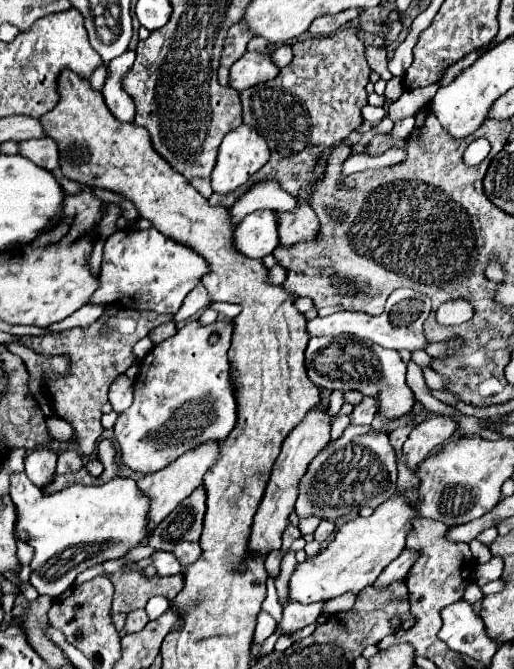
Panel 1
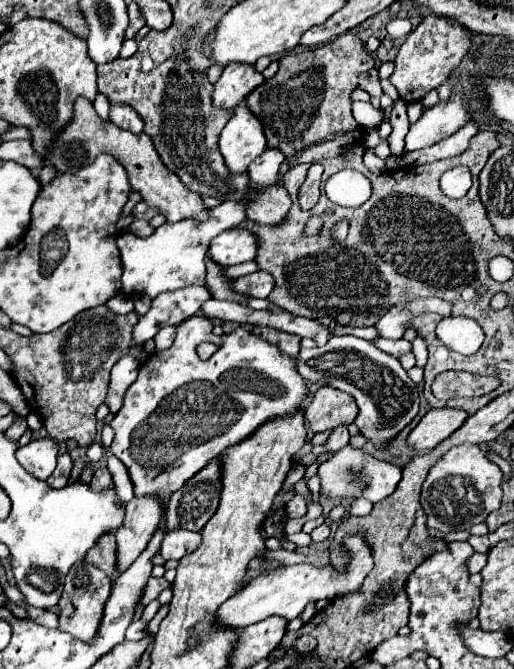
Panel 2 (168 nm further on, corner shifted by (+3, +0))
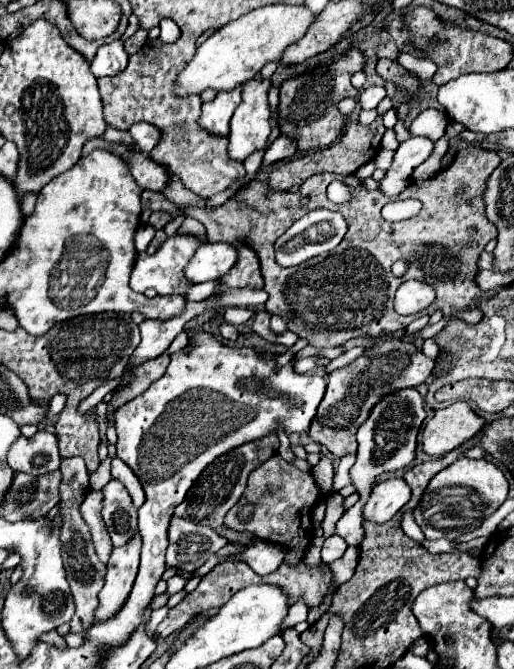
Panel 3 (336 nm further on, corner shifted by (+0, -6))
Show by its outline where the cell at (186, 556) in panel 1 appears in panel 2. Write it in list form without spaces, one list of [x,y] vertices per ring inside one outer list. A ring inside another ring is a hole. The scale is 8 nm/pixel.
[[[175,529],[169,531],[167,537],[161,543],[161,555],[165,559],[181,559],[189,553],[193,553],[197,549],[197,545],[201,543],[201,533],[193,533],[187,529]]]

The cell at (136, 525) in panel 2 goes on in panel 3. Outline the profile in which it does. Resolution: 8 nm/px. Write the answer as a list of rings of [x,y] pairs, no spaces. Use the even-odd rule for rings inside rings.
[[[134,535],[134,539],[128,545],[112,551],[110,561],[106,563],[106,583],[98,595],[100,605],[94,611],[92,625],[112,619],[124,607],[138,573],[140,545],[140,535]]]

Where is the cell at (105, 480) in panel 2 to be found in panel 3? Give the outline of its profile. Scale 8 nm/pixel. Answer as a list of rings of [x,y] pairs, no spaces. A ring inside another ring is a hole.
[[[112,479],[102,489],[102,493],[104,493],[102,517],[104,517],[106,525],[108,525],[112,545],[122,547],[136,533],[138,509],[132,505],[132,499],[130,499],[126,487],[118,479]]]

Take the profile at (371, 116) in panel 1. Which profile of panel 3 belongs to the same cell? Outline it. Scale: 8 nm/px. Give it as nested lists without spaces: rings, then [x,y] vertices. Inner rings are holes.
[[[374,85],[374,87],[368,87],[368,89],[364,89],[364,91],[360,93],[358,103],[360,103],[362,109],[376,109],[378,103],[380,103],[384,97],[386,97],[384,87],[376,87],[376,85]]]

